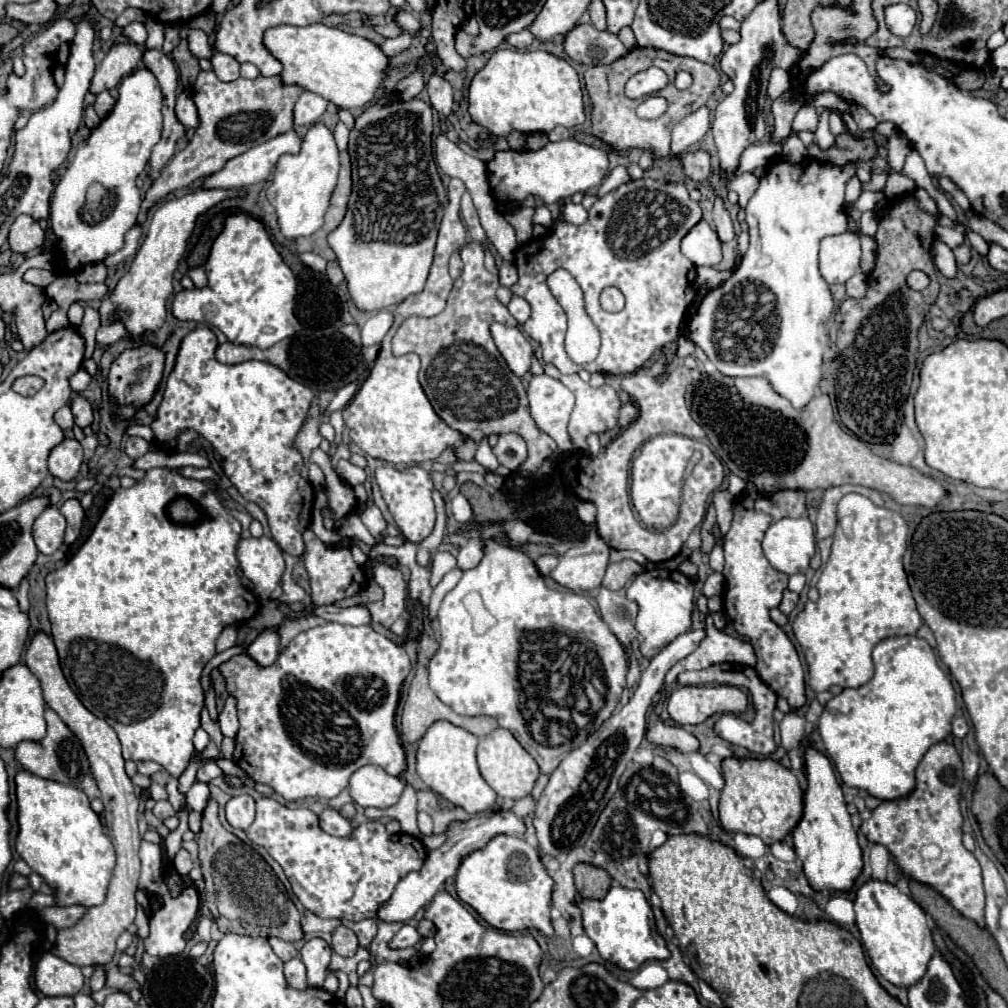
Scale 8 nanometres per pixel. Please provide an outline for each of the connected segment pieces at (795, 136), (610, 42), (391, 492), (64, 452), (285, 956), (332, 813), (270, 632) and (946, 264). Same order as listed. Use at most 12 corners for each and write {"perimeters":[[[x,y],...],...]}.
{"perimeters":[[[793,131],[783,145],[783,159],[801,161],[807,147]],[[593,25],[565,35],[565,53],[607,65],[627,53],[617,35]],[[389,465],[375,479],[401,535],[433,531],[433,479],[417,465]],[[65,437],[49,453],[49,471],[75,479],[83,463],[77,439]],[[269,937],[271,949],[283,961],[299,955],[293,943]],[[335,809],[319,815],[321,829],[335,837],[351,837],[353,825]],[[267,627],[247,647],[261,665],[279,655],[279,627]],[[939,239],[931,247],[933,261],[945,277],[955,277],[953,251]]]}

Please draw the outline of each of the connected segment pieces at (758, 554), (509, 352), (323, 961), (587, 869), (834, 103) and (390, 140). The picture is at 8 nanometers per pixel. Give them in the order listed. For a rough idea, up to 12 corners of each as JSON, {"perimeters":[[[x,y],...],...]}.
{"perimeters":[[[803,489],[747,495],[725,535],[725,619],[759,679],[797,709],[805,673],[771,619],[787,575],[765,531],[807,513]],[[491,325],[499,353],[517,377],[531,367],[533,347],[517,327]],[[323,939],[305,941],[301,959],[309,987],[323,987],[331,947]],[[589,863],[573,869],[581,897],[603,899],[611,875]],[[829,91],[813,95],[811,105],[849,111],[849,103]],[[431,105],[355,117],[327,239],[357,309],[421,293],[445,187]]]}

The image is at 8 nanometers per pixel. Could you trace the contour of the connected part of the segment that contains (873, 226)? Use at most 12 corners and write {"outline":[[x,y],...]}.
{"outline":[[873,211],[861,213],[859,231],[875,235],[879,217]]}

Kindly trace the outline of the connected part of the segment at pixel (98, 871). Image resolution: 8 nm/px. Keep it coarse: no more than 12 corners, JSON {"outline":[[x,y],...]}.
{"outline":[[23,769],[15,849],[57,905],[105,901],[115,851],[89,797]]}

